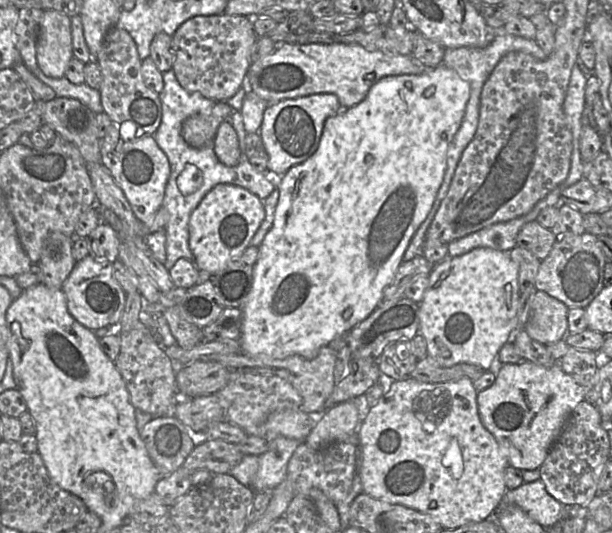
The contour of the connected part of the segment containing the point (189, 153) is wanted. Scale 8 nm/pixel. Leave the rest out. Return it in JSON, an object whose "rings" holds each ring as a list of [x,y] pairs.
{"rings":[[[173,68],[163,72],[163,82],[164,88],[159,94],[162,105],[161,123],[154,134],[147,135],[154,135],[157,144],[165,152],[170,163],[171,174],[162,203],[162,207],[169,213],[169,221],[165,229],[147,234],[145,239],[154,257],[167,270],[170,270],[179,258],[185,258],[195,265],[195,257],[189,247],[189,220],[192,212],[212,188],[218,184],[236,185],[250,191],[263,201],[273,192],[275,185],[264,173],[255,170],[245,155],[247,132],[243,124],[241,109],[246,92],[242,87],[234,96],[225,101],[233,109],[229,120],[225,121],[230,121],[235,129],[241,151],[239,163],[229,167],[218,160],[213,145],[193,148],[185,142],[181,135],[182,123],[188,117],[196,114],[210,115],[215,104],[220,101],[206,98],[199,92],[184,89],[178,82]]]}

